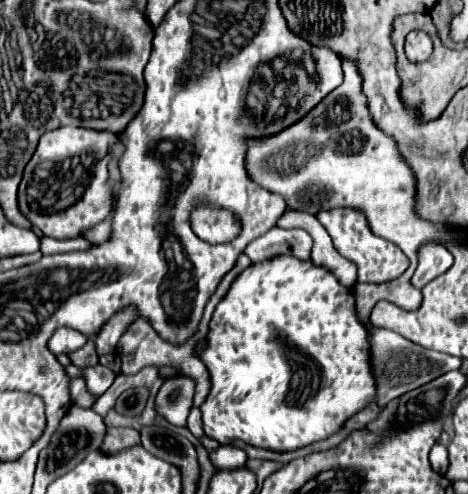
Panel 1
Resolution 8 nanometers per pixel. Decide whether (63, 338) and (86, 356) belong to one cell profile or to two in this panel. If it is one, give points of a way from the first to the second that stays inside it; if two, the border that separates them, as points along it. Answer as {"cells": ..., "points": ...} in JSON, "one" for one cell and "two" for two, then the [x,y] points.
{"cells":"two","points":[[68,354],[71,352],[79,351],[80,349],[82,349],[82,347],[85,347],[86,343],[89,341],[89,338]]}

